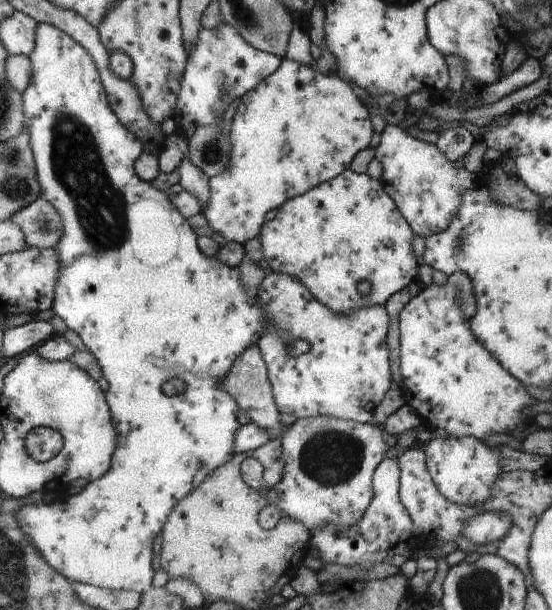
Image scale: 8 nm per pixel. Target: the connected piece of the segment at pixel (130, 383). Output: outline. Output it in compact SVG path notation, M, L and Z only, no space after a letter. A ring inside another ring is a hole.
M39 23L35 29L35 47L27 55L31 63L31 83L21 94L21 107L23 115L27 119L25 130L29 133L30 149L36 165L37 181L42 189L42 197L59 212L62 217L63 233L56 250L59 254L60 270L55 288L55 297L52 310L59 315L68 329L77 332L86 349L95 356L99 363L104 378L108 381L108 390L104 392L106 404L110 411L111 423L121 433L115 441L115 453L111 457L109 471L97 479L88 483L81 493L71 497L63 497L55 502L42 502L38 500L24 506L16 512L16 523L19 524L23 537L35 547L47 563L57 569L63 577L71 581L81 581L89 585L115 590L135 590L145 593L152 588L154 578L153 541L161 533L169 513L173 511L176 503L185 499L195 488L203 483L203 480L213 473L218 467L225 465L235 455L235 433L242 426L238 415L241 413L238 401L224 390L222 381L230 372L231 366L238 355L251 344L255 344L260 335L270 326L270 318L258 305L256 295L251 295L243 289L239 269L223 265L216 256L208 258L199 251L196 235L189 226L189 222L175 209L166 192L153 187L150 182L143 181L135 172L135 162L143 154L141 141L131 131L127 131L111 111L107 93L103 89L97 67L91 55L75 42L67 33L55 28L53 25Z

